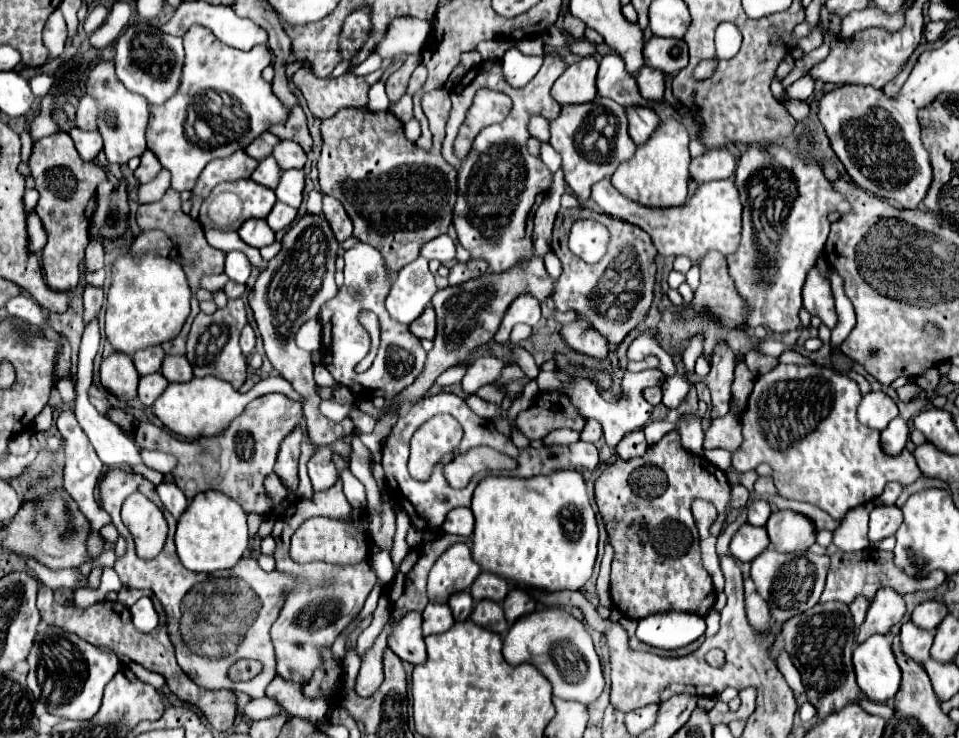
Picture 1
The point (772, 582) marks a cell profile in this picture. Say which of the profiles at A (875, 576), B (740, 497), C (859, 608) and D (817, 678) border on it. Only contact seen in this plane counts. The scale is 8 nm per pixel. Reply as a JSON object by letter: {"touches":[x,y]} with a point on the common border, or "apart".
{"A":{"touches":[825,579]},"B":"apart","C":"apart","D":{"touches":[799,613]}}

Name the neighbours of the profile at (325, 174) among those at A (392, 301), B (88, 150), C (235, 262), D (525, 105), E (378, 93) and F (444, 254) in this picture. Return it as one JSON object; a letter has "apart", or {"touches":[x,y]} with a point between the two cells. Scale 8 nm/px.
{"A":{"touches":[404,266]},"B":"apart","C":"apart","D":{"touches":[456,197]},"E":{"touches":[377,111]},"F":{"touches":[431,239]}}

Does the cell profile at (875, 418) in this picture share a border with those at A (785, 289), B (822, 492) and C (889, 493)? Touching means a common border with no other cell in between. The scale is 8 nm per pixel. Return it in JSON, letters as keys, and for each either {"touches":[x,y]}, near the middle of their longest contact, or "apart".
{"A":"apart","B":{"touches":[859,419]},"C":"apart"}

